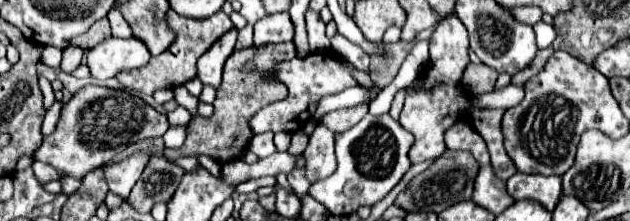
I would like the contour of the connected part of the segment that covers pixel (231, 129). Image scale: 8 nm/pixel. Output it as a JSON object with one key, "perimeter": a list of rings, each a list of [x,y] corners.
{"perimeter":[[[294,42],[284,44],[272,44],[266,48],[242,48],[234,50],[226,60],[222,74],[222,84],[218,86],[218,94],[214,100],[214,114],[210,118],[194,116],[188,124],[188,136],[182,148],[176,150],[164,150],[164,156],[170,160],[178,160],[182,156],[210,156],[218,164],[228,164],[230,160],[240,160],[242,152],[248,150],[248,140],[254,136],[250,132],[250,126],[246,120],[258,108],[264,108],[266,104],[272,104],[274,100],[286,98],[286,86],[278,84],[272,76],[264,76],[266,70],[274,70],[274,64],[292,60],[296,56]]]}

